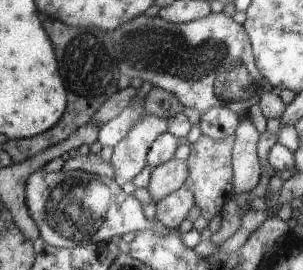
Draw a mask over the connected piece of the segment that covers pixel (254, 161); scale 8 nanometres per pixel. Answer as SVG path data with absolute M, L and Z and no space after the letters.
M249 112L244 115L234 132L236 135L234 148L236 182L232 187L232 194L236 194L236 196L243 192L250 192L260 180L261 166L257 154L257 144L261 134L254 127L250 116Z

